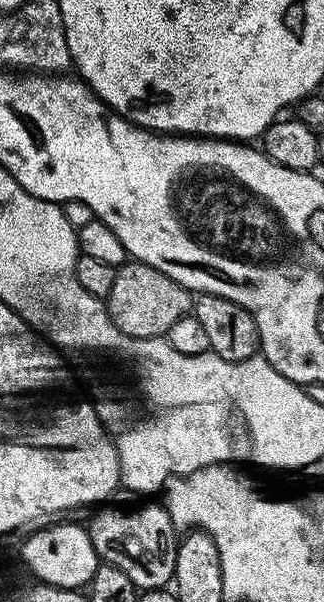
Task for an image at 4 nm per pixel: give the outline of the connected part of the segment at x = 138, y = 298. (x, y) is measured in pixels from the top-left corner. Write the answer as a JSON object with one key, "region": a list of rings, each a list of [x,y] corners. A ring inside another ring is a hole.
{"region":[[[126,261],[115,267],[113,289],[109,289],[105,302],[113,325],[130,339],[162,339],[176,321],[193,311],[192,292],[173,281],[173,277],[165,277],[161,269],[138,261]]]}

